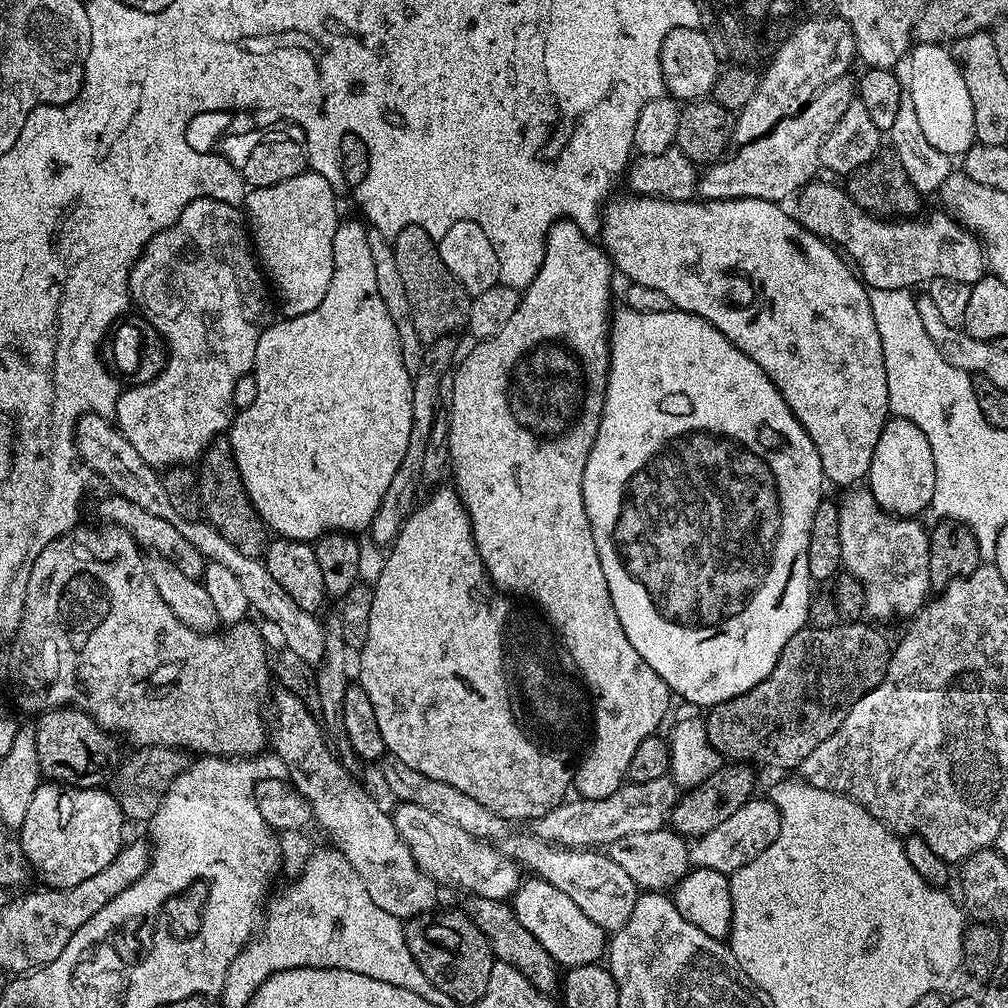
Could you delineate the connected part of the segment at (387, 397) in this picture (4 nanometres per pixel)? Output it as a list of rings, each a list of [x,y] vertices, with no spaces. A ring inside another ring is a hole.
[[[360,218],[341,219],[337,223],[334,230],[334,274],[330,278],[329,288],[326,289],[326,298],[322,298],[322,302],[318,302],[318,306],[310,310],[310,314],[280,318],[277,324],[275,321],[265,328],[264,333],[258,338],[254,365],[257,397],[250,406],[235,413],[232,427],[226,436],[227,443],[232,445],[238,474],[246,486],[246,494],[254,510],[277,537],[285,540],[315,542],[327,532],[356,534],[359,533],[359,528],[367,529],[382,502],[382,494],[386,494],[386,486],[390,486],[394,473],[398,471],[398,465],[406,455],[406,442],[410,442],[413,373],[408,372],[406,362],[402,362],[402,350],[394,318],[390,318],[390,310],[386,310],[386,302],[382,302],[382,294],[378,294],[374,254],[370,254],[369,231],[369,225]]]

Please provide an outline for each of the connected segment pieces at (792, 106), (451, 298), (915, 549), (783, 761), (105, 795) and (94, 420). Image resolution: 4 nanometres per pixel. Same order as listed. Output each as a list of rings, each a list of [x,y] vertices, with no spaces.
[[[833,14],[823,18],[808,18],[805,24],[789,31],[779,41],[776,53],[768,64],[768,77],[761,79],[754,98],[738,110],[734,120],[734,140],[737,145],[762,138],[778,122],[798,114],[827,84],[849,75],[852,60],[857,59],[856,39],[845,20]]]
[[[406,226],[391,241],[394,262],[402,277],[402,287],[406,290],[406,302],[410,302],[410,318],[414,318],[414,334],[418,334],[421,344],[427,346],[444,336],[452,336],[463,329],[468,322],[472,297],[466,289],[446,270],[442,262],[437,241],[422,226]]]
[[[848,490],[844,497],[839,497],[838,503],[840,506],[840,517],[838,518],[838,534],[842,537],[842,568],[845,573],[852,575],[861,583],[862,590],[865,592],[865,606],[864,611],[868,616],[872,615],[873,621],[876,620],[892,620],[895,616],[905,616],[905,618],[911,618],[924,607],[926,601],[930,596],[930,589],[932,583],[930,582],[930,542],[928,541],[930,532],[926,527],[923,528],[919,524],[919,519],[905,518],[903,516],[893,515],[890,512],[886,512],[880,507],[880,504],[872,496],[872,493],[868,490],[863,492],[850,492],[854,490]]]
[[[837,622],[830,628],[806,626],[782,646],[774,670],[758,682],[746,694],[738,694],[726,702],[716,704],[706,712],[708,726],[708,744],[721,757],[732,762],[747,762],[753,766],[765,764],[768,768],[799,769],[800,764],[813,752],[846,718],[846,714],[865,696],[882,678],[888,669],[890,644],[871,623]]]
[[[55,782],[41,783],[38,790],[34,790],[34,799],[26,809],[26,818],[18,830],[18,839],[24,856],[28,860],[28,867],[41,880],[41,885],[48,888],[73,888],[78,882],[86,882],[86,878],[94,878],[118,855],[125,843],[124,824],[126,817],[111,791],[99,788],[75,788],[72,784],[58,784]]]
[[[91,414],[81,416],[74,429],[74,448],[79,452],[80,459],[85,465],[95,475],[97,472],[112,487],[109,489],[115,495],[124,496],[130,502],[134,502],[134,506],[142,506],[142,510],[147,510],[158,518],[166,518],[170,526],[180,529],[182,538],[186,538],[186,542],[190,542],[190,546],[194,546],[194,550],[198,550],[198,554],[202,554],[205,561],[226,566],[226,570],[230,570],[234,578],[238,578],[249,605],[255,611],[257,608],[263,619],[276,623],[282,629],[282,635],[286,637],[285,648],[294,650],[294,654],[299,654],[305,662],[310,662],[313,666],[323,661],[325,625],[316,621],[317,613],[302,610],[302,606],[298,606],[298,602],[294,602],[294,598],[290,598],[290,594],[286,594],[286,590],[278,586],[278,581],[271,576],[270,570],[266,570],[263,559],[234,550],[234,546],[230,546],[230,542],[226,542],[226,538],[222,538],[222,534],[218,534],[216,527],[208,523],[207,519],[178,518],[178,514],[174,514],[174,509],[170,506],[170,497],[164,489],[161,473],[146,462],[142,462],[138,450],[134,450],[130,442],[126,442],[126,438],[115,423],[102,416]]]

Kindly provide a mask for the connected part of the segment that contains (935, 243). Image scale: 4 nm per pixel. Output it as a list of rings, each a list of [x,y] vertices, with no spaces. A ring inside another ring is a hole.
[[[819,182],[800,189],[796,202],[794,215],[801,226],[843,249],[868,288],[915,289],[916,284],[924,286],[934,278],[954,278],[954,282],[974,285],[985,275],[984,245],[947,211],[932,212],[925,220],[877,218],[871,212],[863,212],[843,187],[835,188],[832,184]]]

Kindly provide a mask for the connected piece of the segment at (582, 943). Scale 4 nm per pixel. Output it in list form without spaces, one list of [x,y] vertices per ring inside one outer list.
[[[528,878],[517,888],[510,903],[518,922],[565,969],[597,963],[606,952],[606,932],[590,920],[562,891],[539,878]]]

